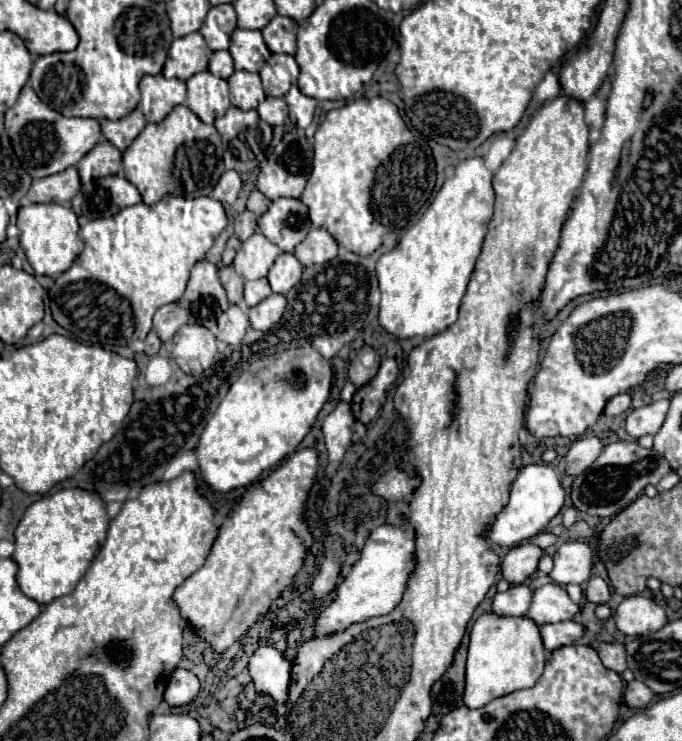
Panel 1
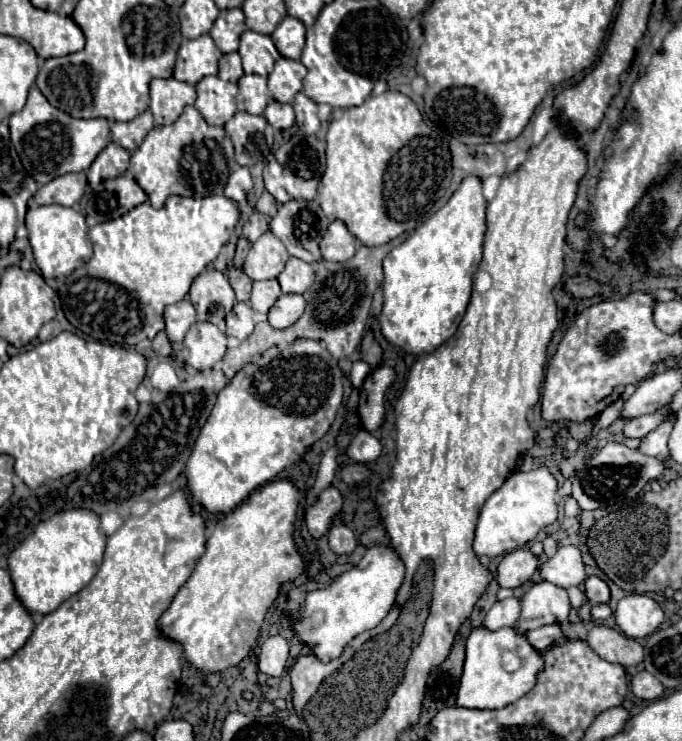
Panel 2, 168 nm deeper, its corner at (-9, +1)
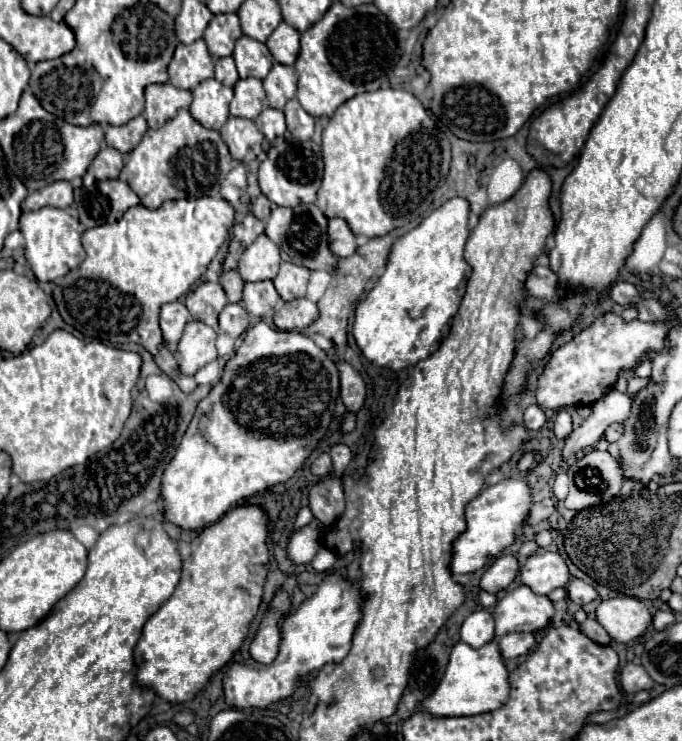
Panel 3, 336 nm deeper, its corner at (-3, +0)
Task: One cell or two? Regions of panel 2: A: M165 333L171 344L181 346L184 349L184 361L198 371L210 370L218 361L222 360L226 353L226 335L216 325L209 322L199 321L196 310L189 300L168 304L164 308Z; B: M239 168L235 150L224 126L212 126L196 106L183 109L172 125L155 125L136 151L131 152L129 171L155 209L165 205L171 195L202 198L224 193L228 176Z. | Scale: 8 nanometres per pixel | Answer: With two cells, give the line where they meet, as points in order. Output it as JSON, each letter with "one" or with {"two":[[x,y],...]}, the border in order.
{"A":{"two":[[198,321],[185,333],[181,345]]},"B":"one"}

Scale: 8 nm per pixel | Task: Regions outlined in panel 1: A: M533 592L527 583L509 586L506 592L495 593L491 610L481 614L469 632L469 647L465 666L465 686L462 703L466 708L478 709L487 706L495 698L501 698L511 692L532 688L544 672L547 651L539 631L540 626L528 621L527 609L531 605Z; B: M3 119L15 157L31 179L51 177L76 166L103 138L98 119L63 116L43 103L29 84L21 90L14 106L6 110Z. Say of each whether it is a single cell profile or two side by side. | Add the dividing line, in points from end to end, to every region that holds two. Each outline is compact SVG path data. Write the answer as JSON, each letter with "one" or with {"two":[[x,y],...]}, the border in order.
{"A":{"two":[[489,611],[500,616],[525,615]]},"B":"one"}

